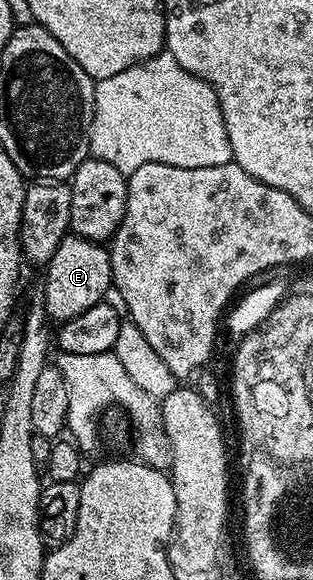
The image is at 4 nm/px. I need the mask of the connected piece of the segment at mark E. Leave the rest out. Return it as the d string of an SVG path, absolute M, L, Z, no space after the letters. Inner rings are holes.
M68 234L59 242L45 272L45 315L50 321L68 322L102 303L111 292L113 271L109 249L104 243Z

